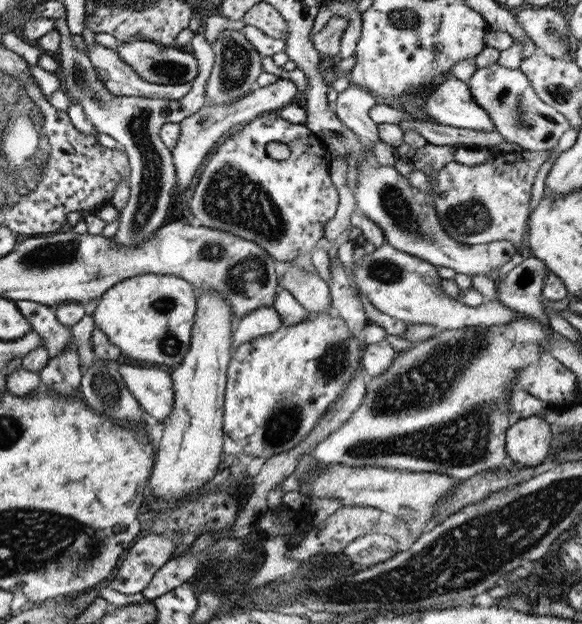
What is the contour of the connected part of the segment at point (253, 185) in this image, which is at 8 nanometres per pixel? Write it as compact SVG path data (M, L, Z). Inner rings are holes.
M275 110L260 114L250 119L248 123L242 124L238 133L224 137L215 145L214 149L215 152L211 153L211 157L207 160L204 169L201 170L201 174L199 174L199 179L197 180L197 184L195 184L195 188L193 188L193 194L191 194L191 199L189 200L189 210L191 210L190 214L194 218L194 223L206 226L207 228L229 231L235 236L255 242L257 246L260 246L267 254L270 254L271 258L279 260L279 262L289 262L296 256L299 256L299 254L313 250L323 239L325 222L335 214L336 206L338 205L338 192L330 181L328 171L331 158L322 142L304 124L287 122L280 117L279 110ZM273 141L282 142L289 147L290 155L287 160L273 160L265 154L266 144Z

